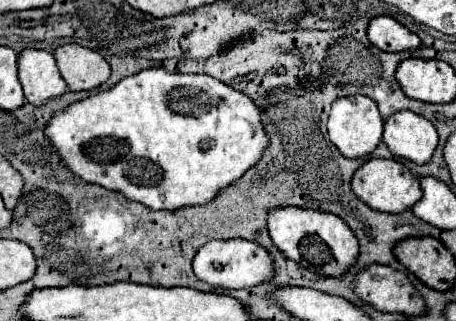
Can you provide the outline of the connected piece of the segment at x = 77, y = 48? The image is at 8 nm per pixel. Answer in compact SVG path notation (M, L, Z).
M61 45L55 49L57 67L61 77L69 83L71 91L91 91L111 77L111 67L93 49L81 45Z

